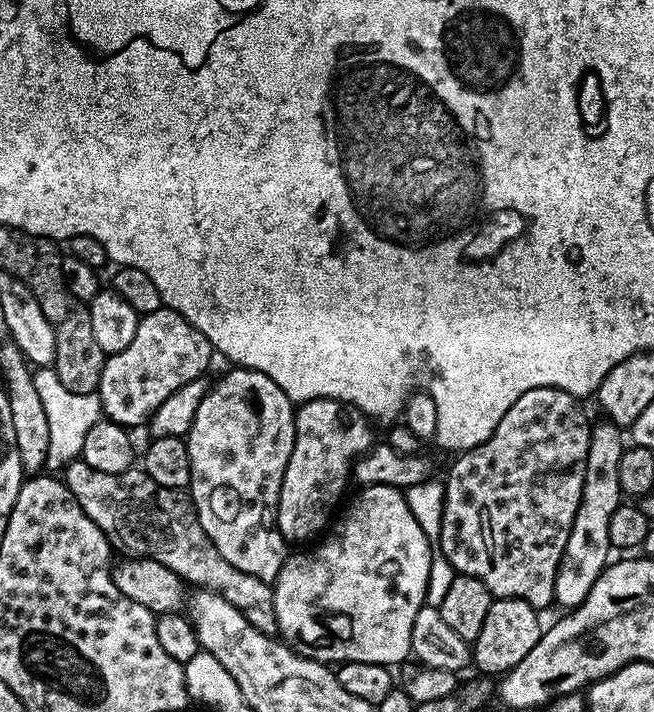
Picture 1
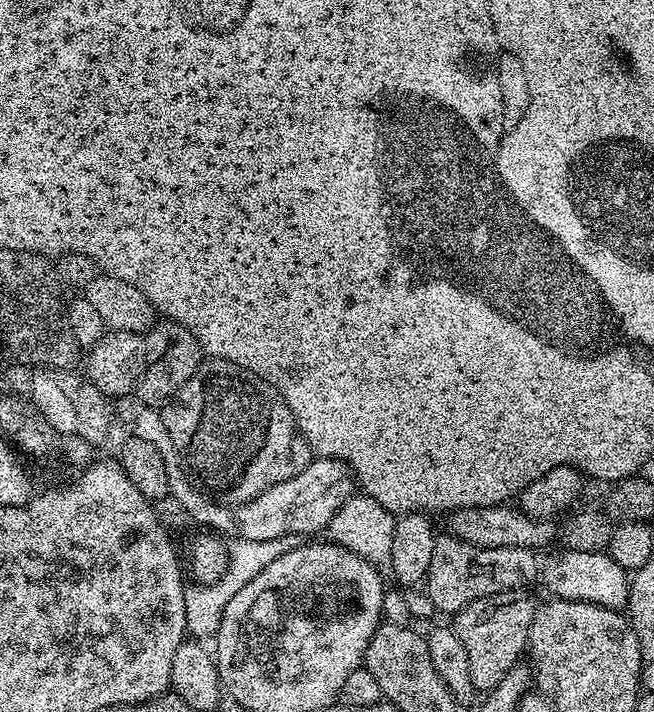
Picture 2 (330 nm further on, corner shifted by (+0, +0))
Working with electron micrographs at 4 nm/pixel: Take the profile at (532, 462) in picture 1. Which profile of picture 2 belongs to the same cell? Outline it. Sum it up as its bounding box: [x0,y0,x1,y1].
[426,534,538,614]

